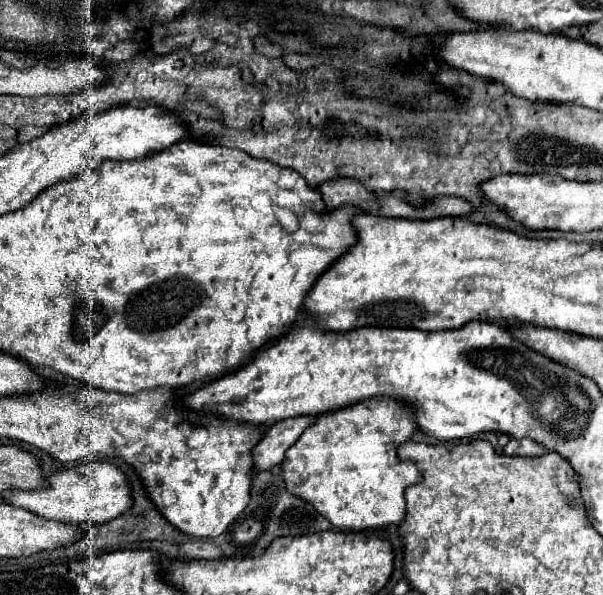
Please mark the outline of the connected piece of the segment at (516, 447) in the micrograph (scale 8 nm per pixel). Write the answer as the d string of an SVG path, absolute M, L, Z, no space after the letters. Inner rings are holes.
M511 439L505 447L503 447L505 455L527 455L527 457L537 457L547 453L547 449L543 445L537 445L537 441L531 439Z

